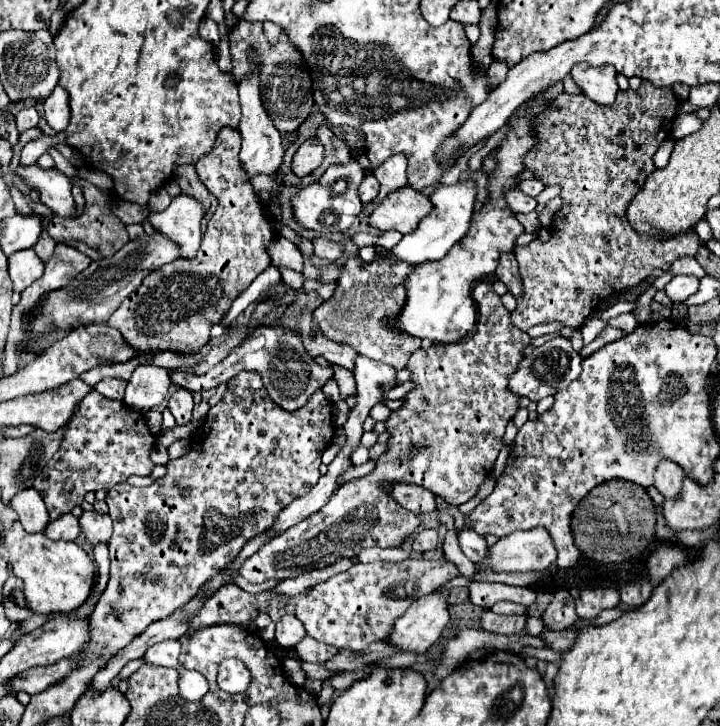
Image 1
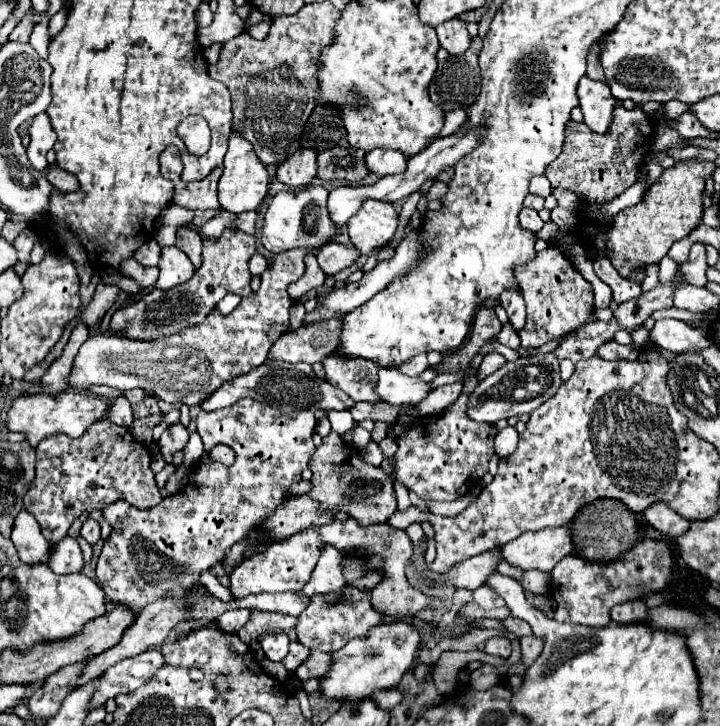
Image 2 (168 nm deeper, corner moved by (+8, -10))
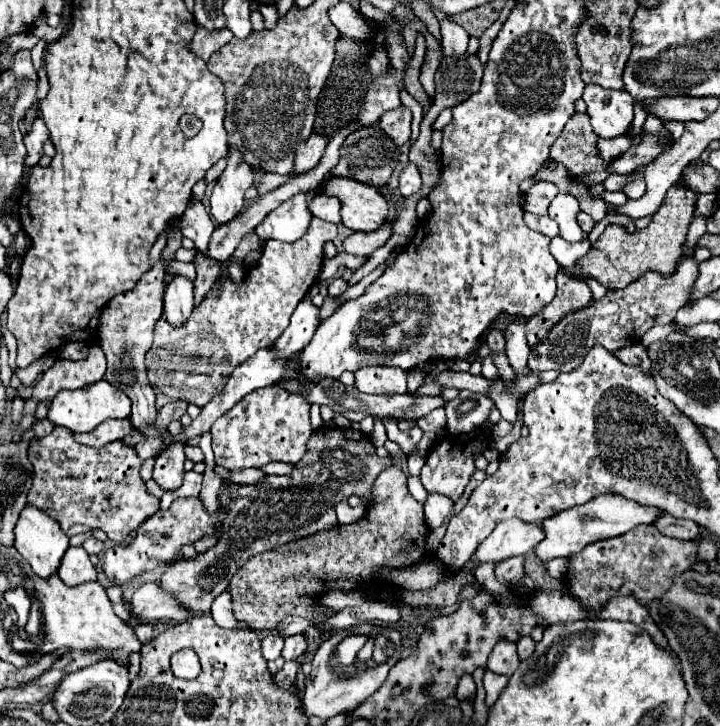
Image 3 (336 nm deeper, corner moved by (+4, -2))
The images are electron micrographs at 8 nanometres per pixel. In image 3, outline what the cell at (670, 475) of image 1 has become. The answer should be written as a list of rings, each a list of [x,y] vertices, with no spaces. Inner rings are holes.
[[[667,513],[659,515],[659,519],[655,521],[655,527],[663,535],[675,537],[675,539],[681,539],[681,541],[691,541],[699,535],[699,525],[697,523],[687,521],[687,519],[677,519],[677,517],[671,517]]]

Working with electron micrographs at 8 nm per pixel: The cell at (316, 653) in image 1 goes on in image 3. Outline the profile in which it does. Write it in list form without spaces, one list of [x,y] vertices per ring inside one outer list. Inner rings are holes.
[[[291,635],[291,637],[285,637],[285,647],[283,647],[283,657],[285,661],[291,661],[291,659],[299,659],[307,649],[307,643],[305,643],[305,637],[303,635]]]

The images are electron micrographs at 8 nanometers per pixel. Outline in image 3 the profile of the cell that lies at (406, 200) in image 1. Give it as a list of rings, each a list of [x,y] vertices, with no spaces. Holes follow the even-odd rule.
[[[329,177],[323,193],[339,197],[343,203],[343,225],[351,231],[377,231],[387,223],[389,203],[377,187],[349,177]]]

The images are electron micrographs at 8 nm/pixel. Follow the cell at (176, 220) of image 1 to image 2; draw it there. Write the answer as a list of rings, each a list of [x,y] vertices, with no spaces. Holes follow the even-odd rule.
[[[165,247],[161,261],[159,261],[159,279],[155,283],[157,289],[171,289],[179,283],[185,283],[187,279],[193,277],[193,265],[189,257],[177,249],[177,247]]]

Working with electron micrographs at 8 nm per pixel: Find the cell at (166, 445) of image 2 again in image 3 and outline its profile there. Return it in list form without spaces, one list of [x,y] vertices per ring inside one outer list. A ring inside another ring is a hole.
[[[171,443],[163,455],[159,455],[155,469],[153,469],[153,479],[163,487],[163,489],[175,489],[183,481],[183,463],[185,463],[185,453],[179,443]]]

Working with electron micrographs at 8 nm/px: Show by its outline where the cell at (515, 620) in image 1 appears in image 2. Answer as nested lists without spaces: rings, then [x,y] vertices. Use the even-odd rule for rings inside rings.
[[[493,637],[493,639],[489,639],[487,645],[485,645],[485,653],[493,655],[493,657],[503,657],[503,659],[507,659],[509,653],[511,653],[509,639],[505,639],[505,637]]]

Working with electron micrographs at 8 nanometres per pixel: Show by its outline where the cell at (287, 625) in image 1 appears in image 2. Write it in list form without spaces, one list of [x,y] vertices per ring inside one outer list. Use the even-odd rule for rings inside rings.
[[[269,633],[261,639],[265,657],[271,661],[281,661],[289,651],[289,637],[285,633]]]

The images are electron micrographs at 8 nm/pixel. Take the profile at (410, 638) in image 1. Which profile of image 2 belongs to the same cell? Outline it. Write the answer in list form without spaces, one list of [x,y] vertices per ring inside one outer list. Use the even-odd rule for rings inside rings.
[[[403,621],[371,627],[365,637],[355,637],[337,651],[331,651],[331,667],[319,679],[319,693],[327,701],[361,703],[375,689],[391,689],[399,683],[405,671],[413,667],[419,649],[419,631]]]

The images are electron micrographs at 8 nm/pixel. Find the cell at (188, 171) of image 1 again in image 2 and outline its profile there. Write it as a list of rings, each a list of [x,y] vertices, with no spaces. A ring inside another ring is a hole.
[[[181,227],[177,231],[175,247],[179,247],[191,259],[195,271],[201,267],[201,235],[199,235],[199,231],[189,231],[189,229]]]

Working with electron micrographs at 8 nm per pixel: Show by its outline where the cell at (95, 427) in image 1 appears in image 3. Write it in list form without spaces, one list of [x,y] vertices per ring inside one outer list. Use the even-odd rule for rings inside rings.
[[[57,425],[47,437],[29,447],[29,459],[35,467],[29,503],[53,517],[69,537],[97,527],[103,529],[111,541],[121,543],[147,515],[159,511],[161,501],[147,491],[141,479],[143,459],[123,439],[99,449],[83,447],[73,439],[67,427]]]

